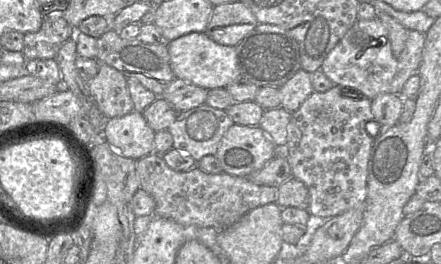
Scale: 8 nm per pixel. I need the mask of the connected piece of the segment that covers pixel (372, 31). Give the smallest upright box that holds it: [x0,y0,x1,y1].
[320,17,424,100]

